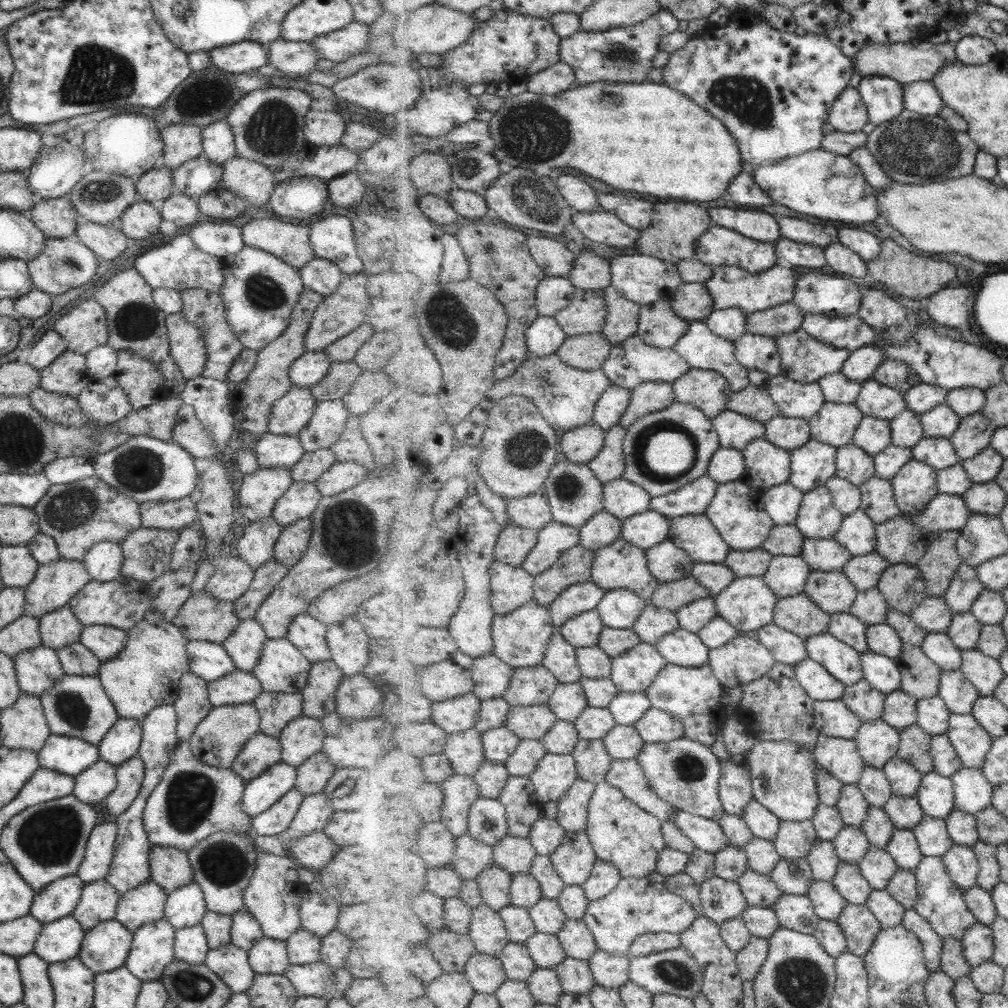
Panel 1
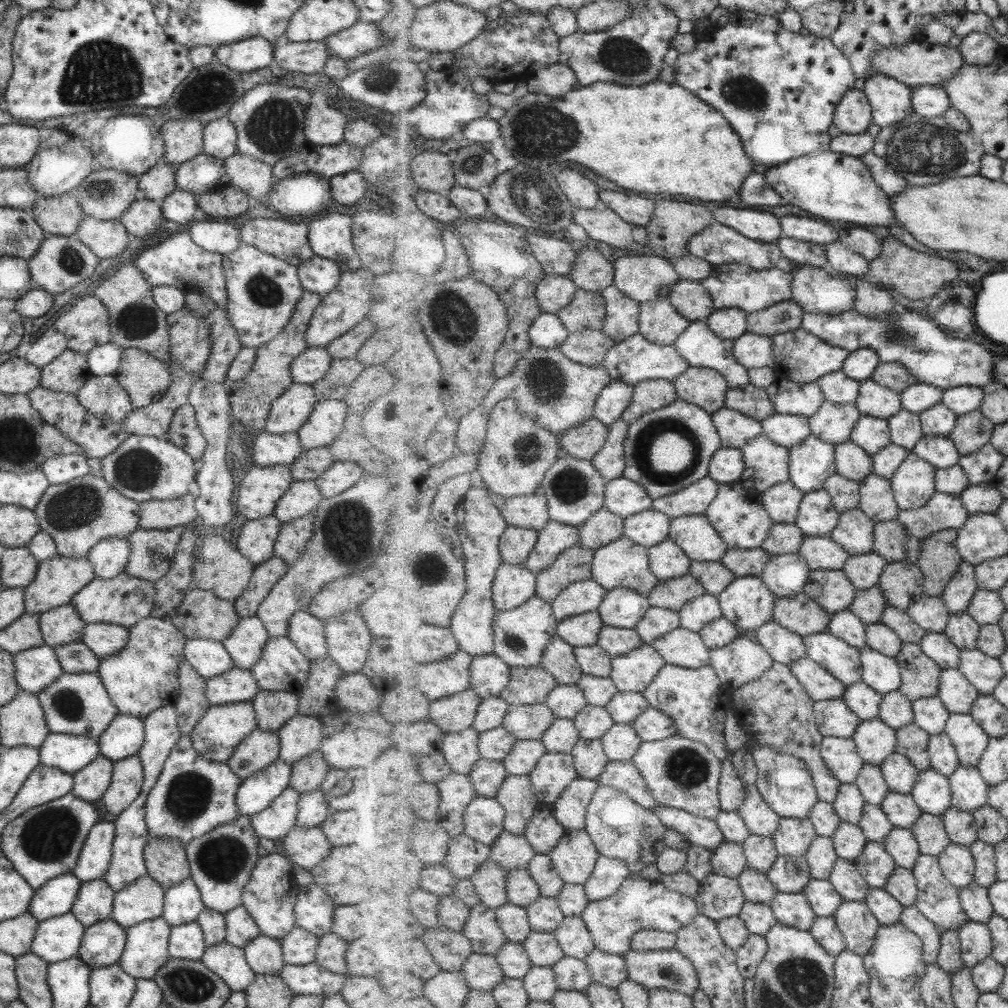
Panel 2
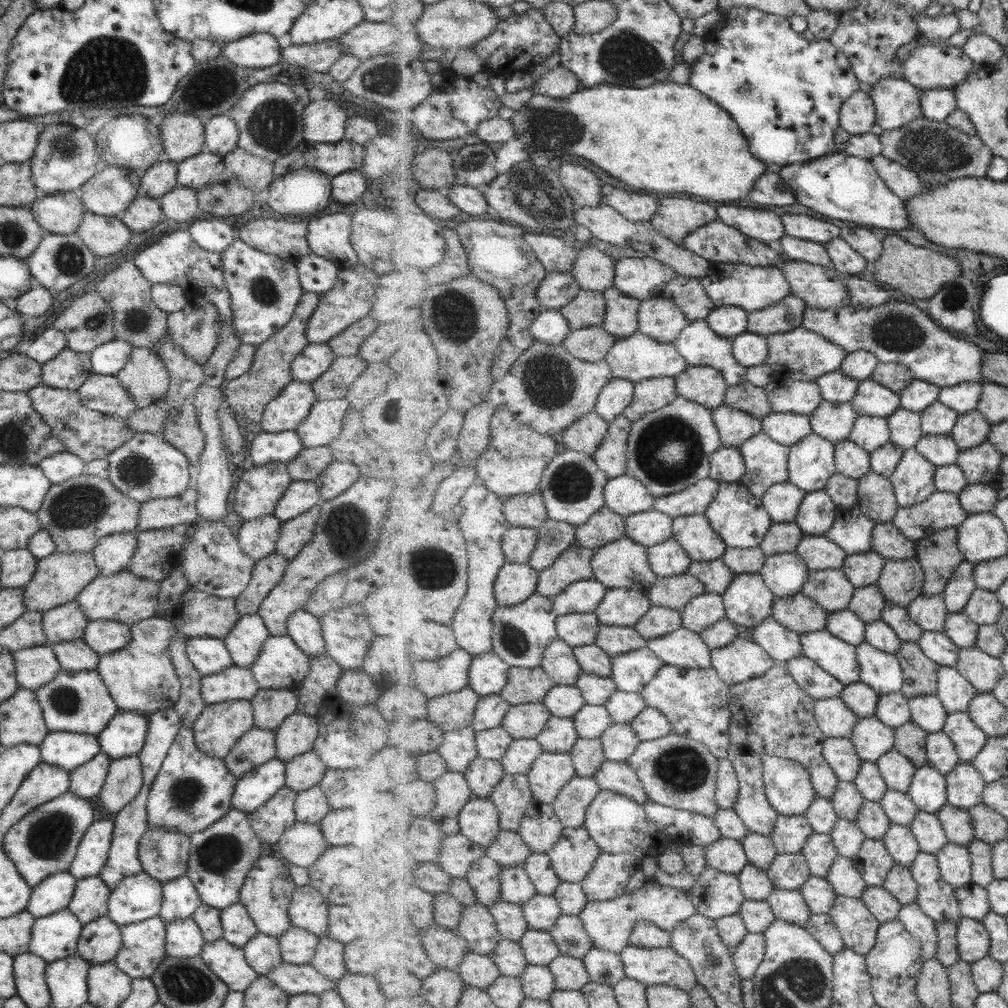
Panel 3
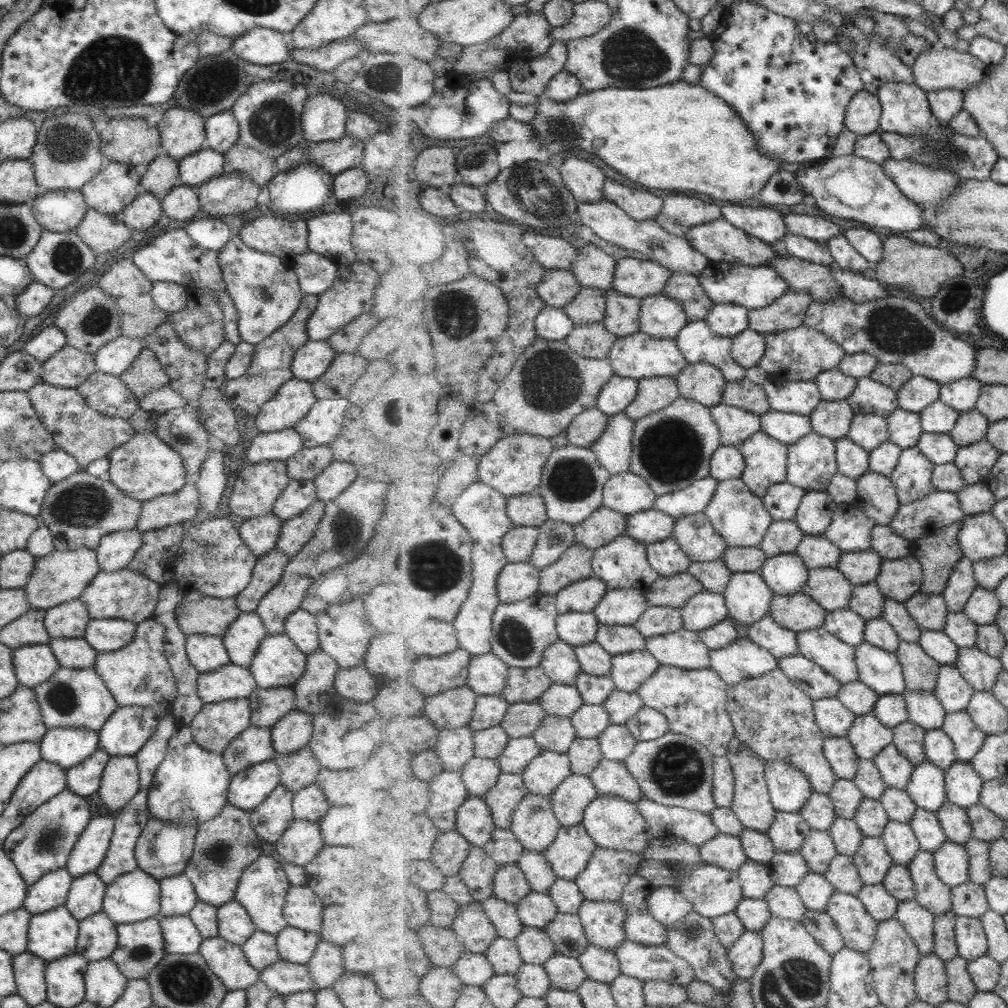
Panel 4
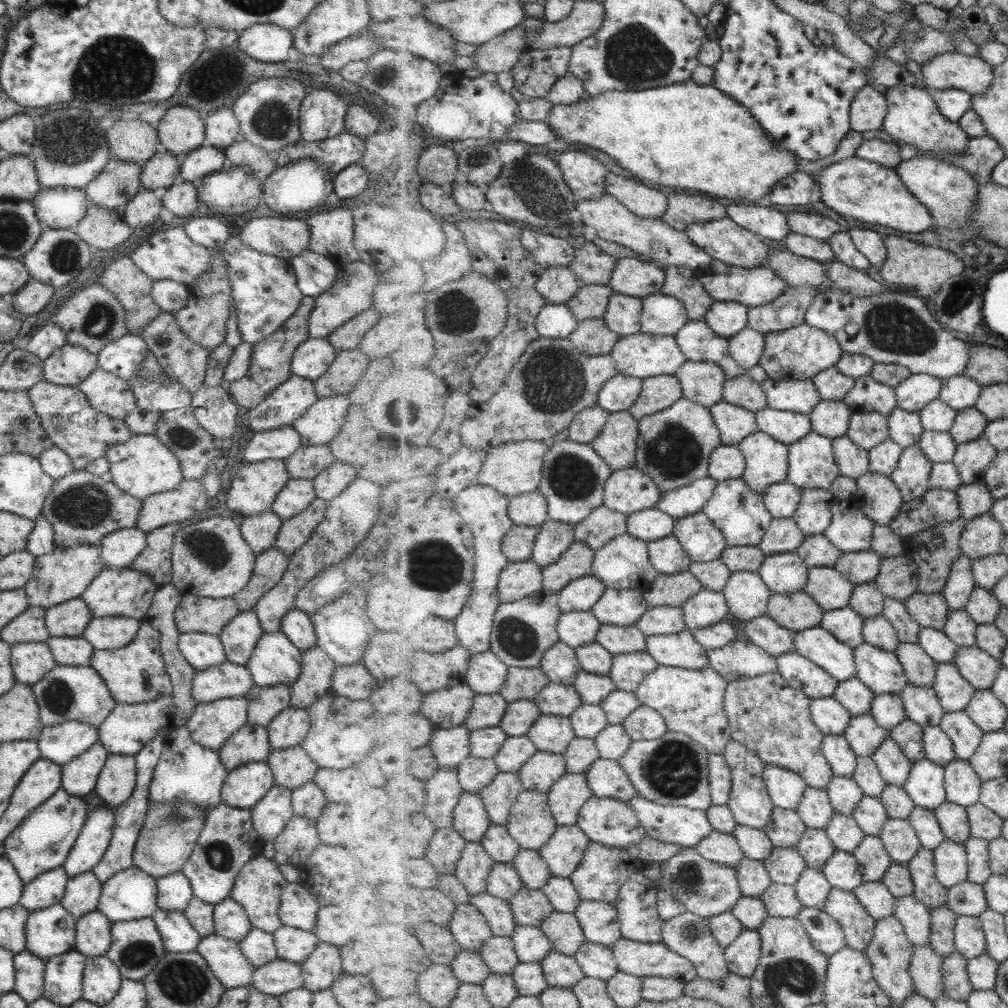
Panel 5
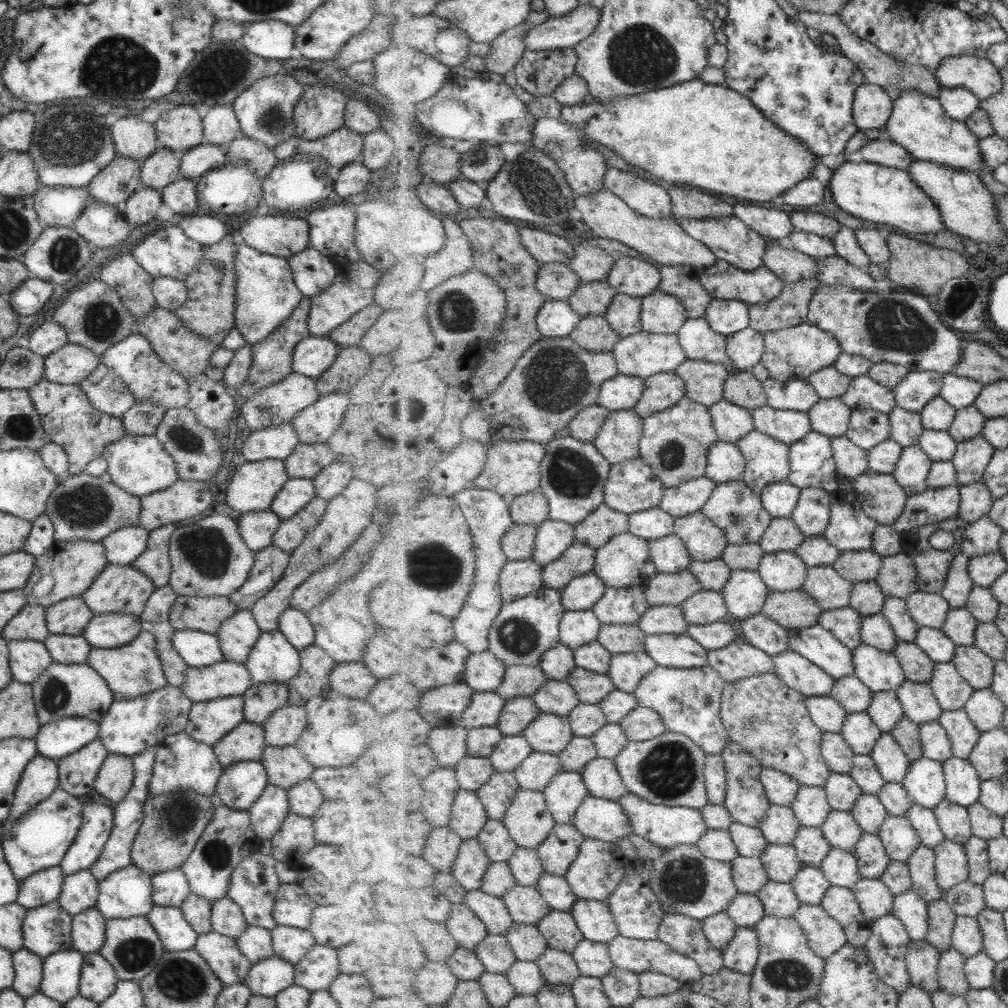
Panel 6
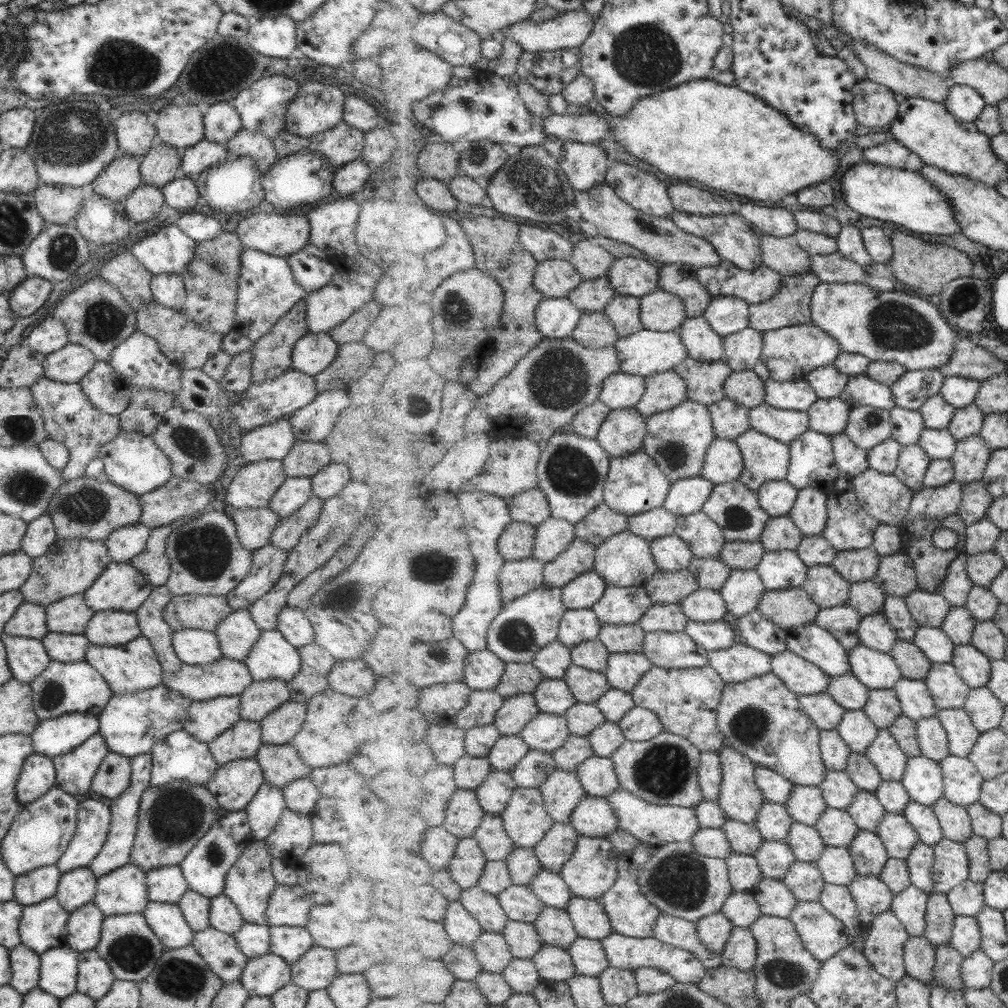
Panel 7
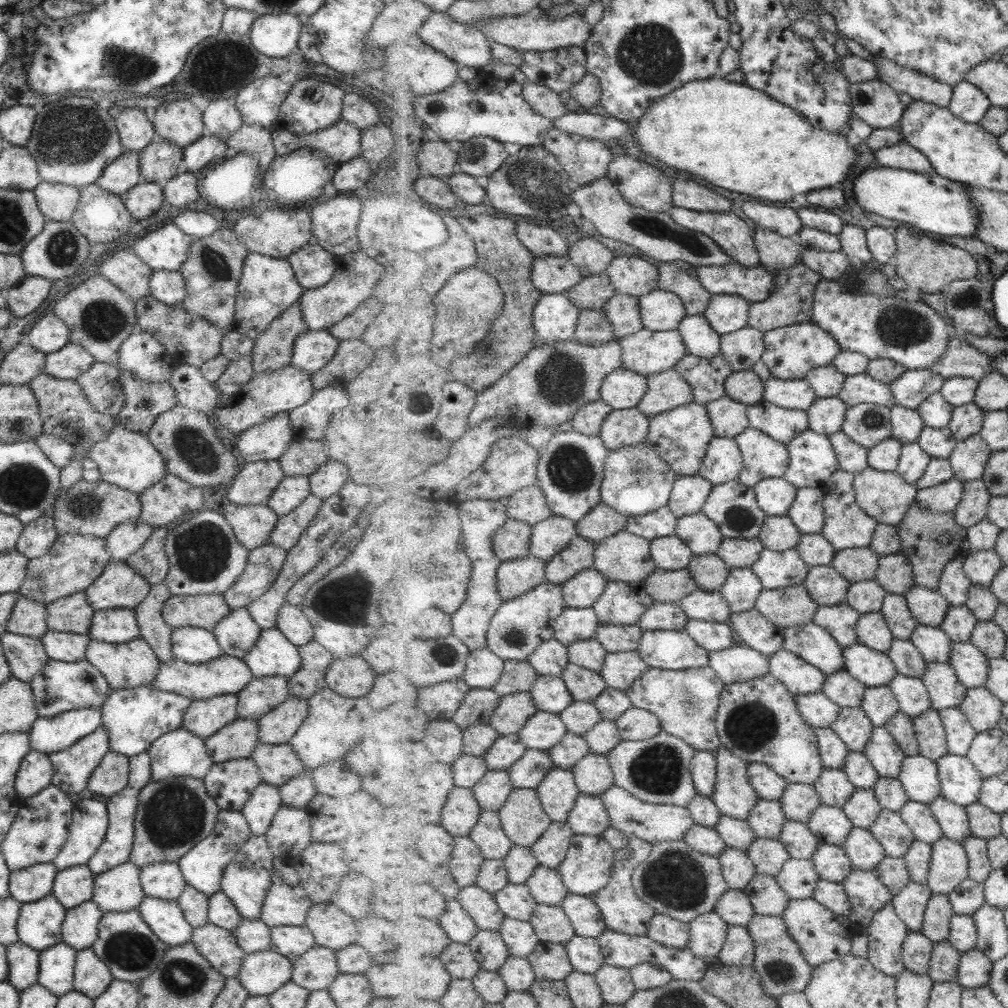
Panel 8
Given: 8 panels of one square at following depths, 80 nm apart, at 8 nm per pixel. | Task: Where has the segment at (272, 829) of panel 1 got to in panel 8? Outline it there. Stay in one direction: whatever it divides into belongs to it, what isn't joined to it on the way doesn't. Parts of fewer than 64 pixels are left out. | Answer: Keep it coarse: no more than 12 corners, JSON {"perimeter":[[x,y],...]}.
{"perimeter":[[261,782],[239,812],[252,836],[264,836],[282,805],[278,787]]}

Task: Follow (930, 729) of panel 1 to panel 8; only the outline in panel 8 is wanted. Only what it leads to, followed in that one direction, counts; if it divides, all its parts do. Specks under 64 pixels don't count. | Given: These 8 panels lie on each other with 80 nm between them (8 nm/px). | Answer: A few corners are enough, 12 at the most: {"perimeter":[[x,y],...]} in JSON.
{"perimeter":[[898,672],[889,687],[900,712],[919,717],[932,700],[922,679]]}

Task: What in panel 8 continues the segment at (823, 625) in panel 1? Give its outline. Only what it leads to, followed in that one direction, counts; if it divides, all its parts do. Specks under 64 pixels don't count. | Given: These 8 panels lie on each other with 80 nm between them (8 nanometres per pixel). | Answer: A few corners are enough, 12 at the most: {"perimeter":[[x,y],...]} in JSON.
{"perimeter":[[803,583],[765,588],[756,609],[781,629],[813,623]]}

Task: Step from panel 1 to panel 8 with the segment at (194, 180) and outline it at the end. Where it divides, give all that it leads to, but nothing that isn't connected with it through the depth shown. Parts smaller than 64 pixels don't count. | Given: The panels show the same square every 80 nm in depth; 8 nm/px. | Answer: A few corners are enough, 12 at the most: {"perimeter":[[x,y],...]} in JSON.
{"perimeter":[[206,134],[182,148],[187,173],[225,158],[226,144]]}

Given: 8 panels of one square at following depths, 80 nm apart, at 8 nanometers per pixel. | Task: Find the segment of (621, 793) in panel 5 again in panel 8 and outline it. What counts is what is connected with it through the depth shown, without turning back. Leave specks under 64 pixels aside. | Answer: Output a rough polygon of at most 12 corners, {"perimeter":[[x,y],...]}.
{"perimeter":[[589,753],[572,771],[580,792],[599,797],[616,784],[605,754]]}

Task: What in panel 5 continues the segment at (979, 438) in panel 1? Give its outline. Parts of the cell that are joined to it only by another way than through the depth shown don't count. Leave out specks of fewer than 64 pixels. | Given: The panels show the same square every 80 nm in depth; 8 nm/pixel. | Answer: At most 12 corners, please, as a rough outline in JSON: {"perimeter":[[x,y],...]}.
{"perimeter":[[976,406],[959,411],[953,440],[959,446],[983,436],[988,417]]}

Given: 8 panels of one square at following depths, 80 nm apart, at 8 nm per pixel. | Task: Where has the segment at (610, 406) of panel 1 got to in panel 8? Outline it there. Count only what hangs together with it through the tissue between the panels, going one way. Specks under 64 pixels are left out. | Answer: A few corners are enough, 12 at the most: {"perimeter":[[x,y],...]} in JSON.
{"perimeter":[[618,368],[607,376],[602,399],[614,409],[635,408],[648,377]]}

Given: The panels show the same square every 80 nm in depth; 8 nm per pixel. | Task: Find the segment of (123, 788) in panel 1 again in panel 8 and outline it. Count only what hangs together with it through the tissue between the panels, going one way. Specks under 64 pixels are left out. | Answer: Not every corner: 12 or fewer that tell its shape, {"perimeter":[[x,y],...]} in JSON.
{"perimeter":[[109,751],[86,788],[111,797],[125,788],[128,758]]}

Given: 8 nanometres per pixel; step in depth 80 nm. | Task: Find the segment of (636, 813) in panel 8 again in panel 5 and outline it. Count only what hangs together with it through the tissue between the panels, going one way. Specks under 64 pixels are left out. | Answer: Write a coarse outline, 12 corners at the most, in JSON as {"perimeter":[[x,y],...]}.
{"perimeter":[[629,804],[649,837],[696,847],[714,831],[706,811]]}

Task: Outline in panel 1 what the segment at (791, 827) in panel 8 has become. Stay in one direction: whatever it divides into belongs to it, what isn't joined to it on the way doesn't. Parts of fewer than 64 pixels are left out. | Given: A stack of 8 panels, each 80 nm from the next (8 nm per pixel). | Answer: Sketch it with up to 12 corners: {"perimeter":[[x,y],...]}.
{"perimeter":[[818,838],[806,857],[816,880],[834,882],[841,861],[834,841]]}

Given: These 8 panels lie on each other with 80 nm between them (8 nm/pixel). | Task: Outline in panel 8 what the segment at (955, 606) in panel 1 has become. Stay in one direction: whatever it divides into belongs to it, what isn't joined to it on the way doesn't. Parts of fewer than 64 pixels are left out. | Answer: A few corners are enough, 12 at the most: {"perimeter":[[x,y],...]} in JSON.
{"perimeter":[[960,553],[945,566],[938,591],[951,606],[968,604],[972,581]]}

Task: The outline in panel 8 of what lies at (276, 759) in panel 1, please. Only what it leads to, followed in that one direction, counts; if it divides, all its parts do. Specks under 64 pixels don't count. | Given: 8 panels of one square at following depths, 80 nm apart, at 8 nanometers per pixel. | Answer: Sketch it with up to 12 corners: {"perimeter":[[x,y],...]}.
{"perimeter":[[239,719],[203,739],[212,764],[245,759],[255,721]]}

